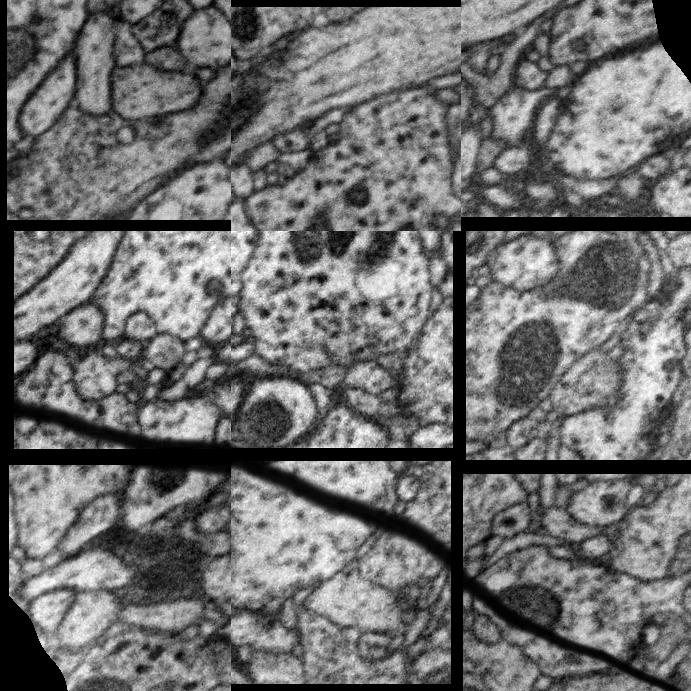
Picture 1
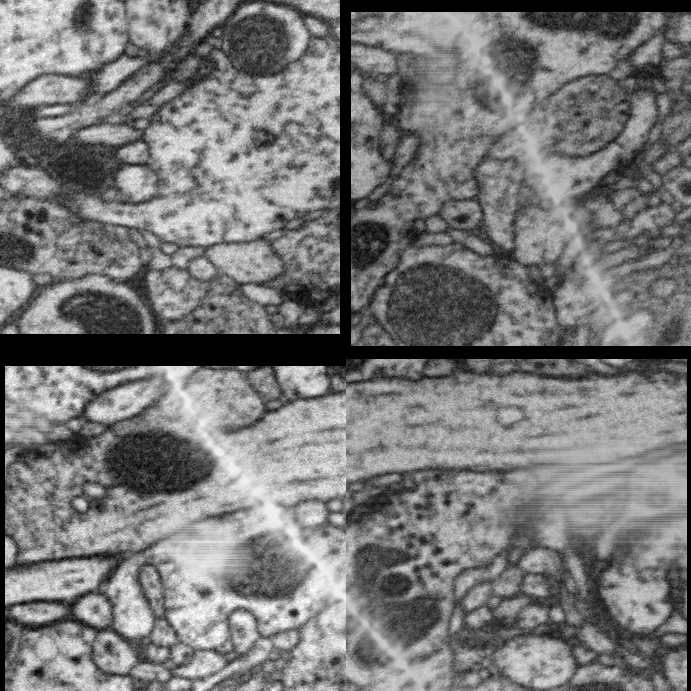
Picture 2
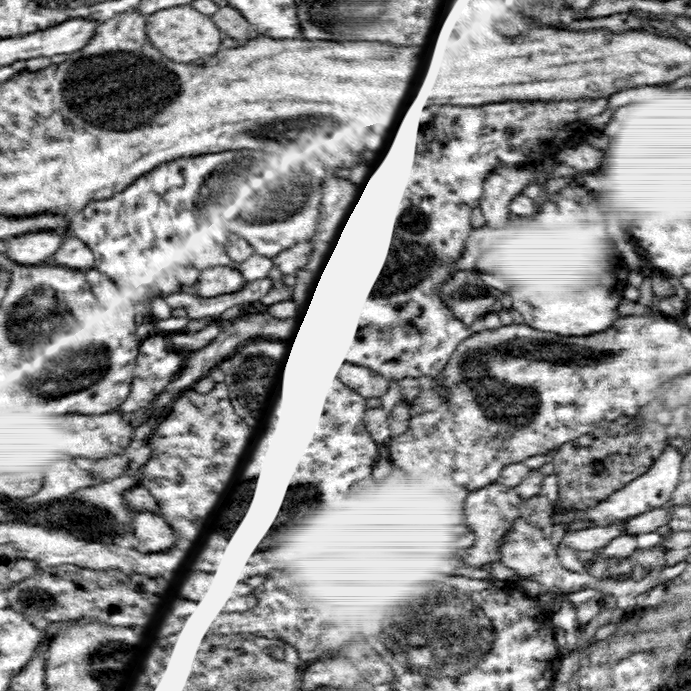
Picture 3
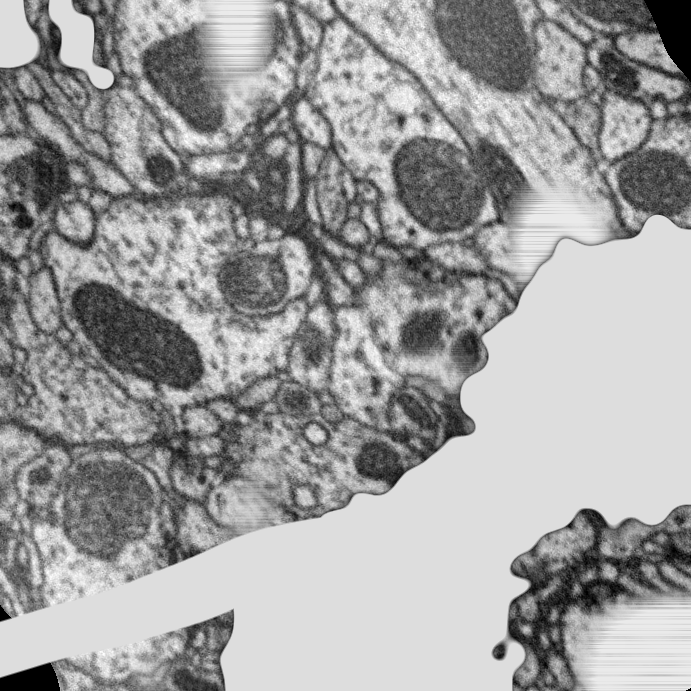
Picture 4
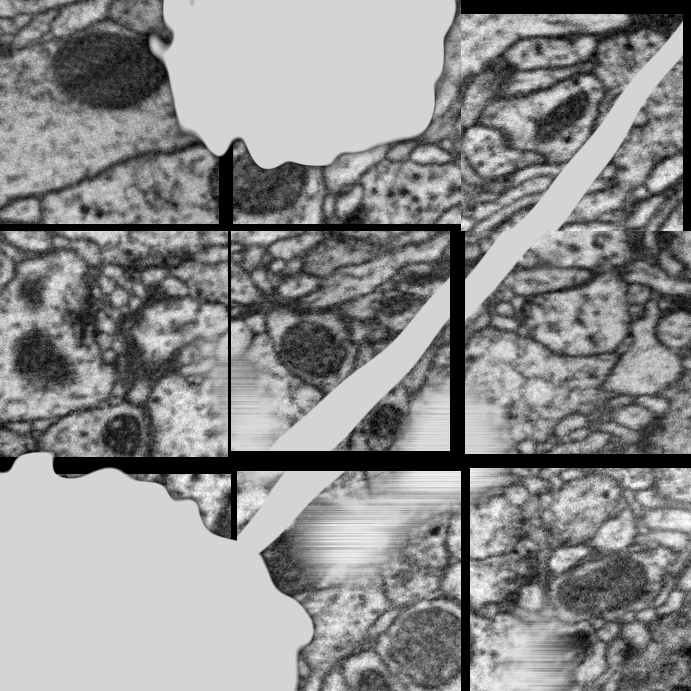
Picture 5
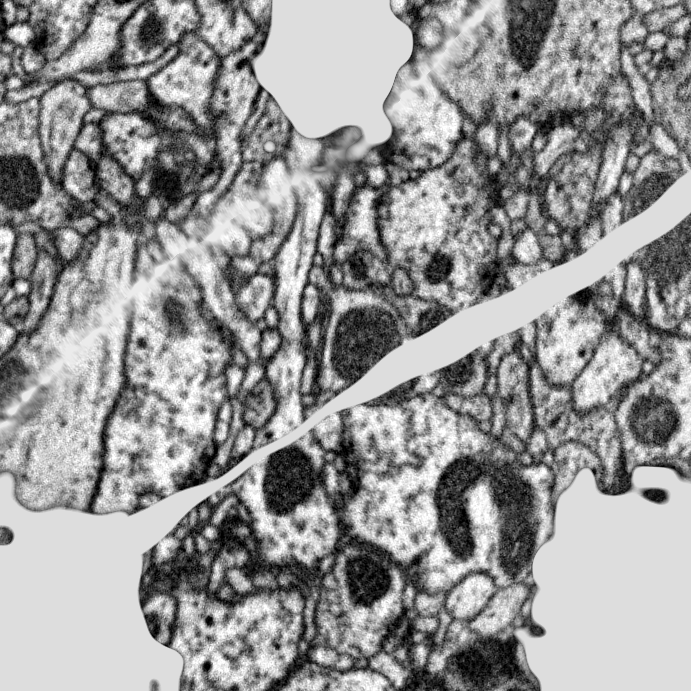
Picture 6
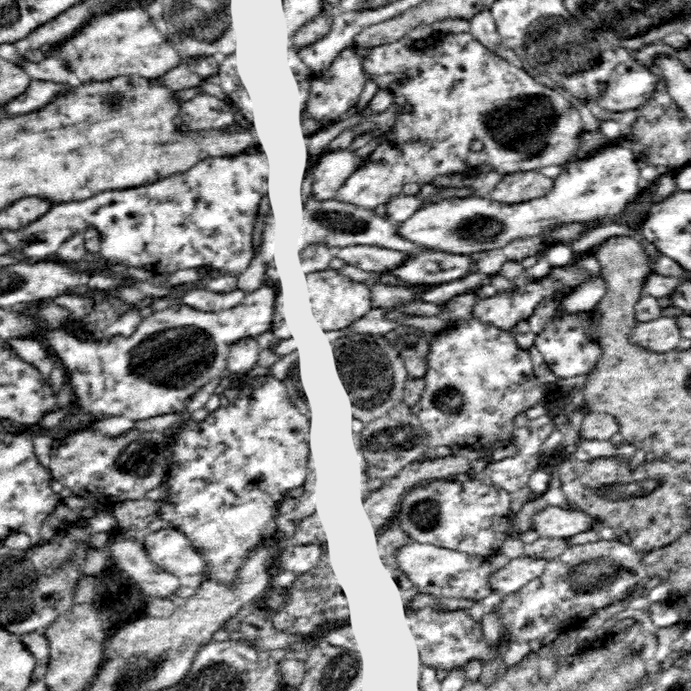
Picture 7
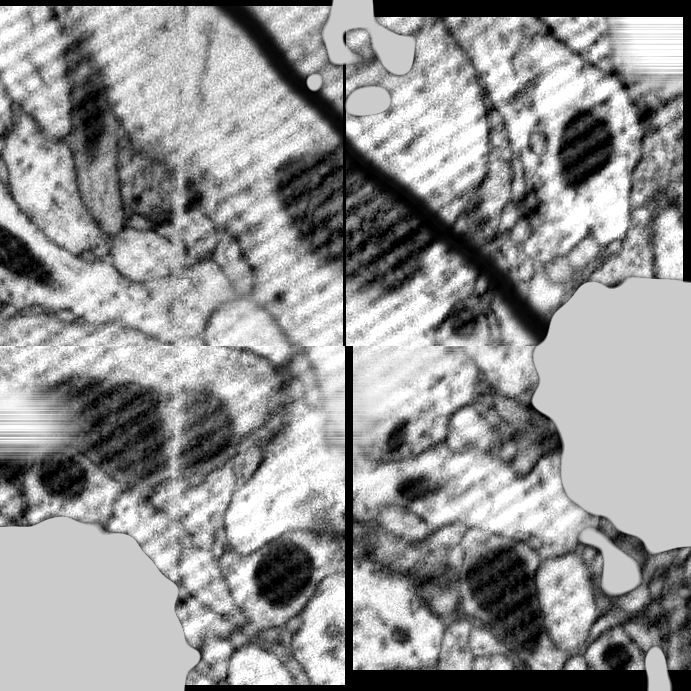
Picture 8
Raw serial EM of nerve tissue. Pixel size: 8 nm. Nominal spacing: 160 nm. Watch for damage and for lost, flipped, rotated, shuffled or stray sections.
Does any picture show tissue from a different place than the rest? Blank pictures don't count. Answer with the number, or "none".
8

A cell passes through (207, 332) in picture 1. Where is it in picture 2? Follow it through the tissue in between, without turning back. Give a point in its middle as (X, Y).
(244, 628)

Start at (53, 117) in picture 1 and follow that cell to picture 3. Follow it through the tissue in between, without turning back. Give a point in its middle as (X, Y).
(74, 35)

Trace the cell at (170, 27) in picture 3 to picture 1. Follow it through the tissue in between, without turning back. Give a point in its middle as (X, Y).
(140, 92)

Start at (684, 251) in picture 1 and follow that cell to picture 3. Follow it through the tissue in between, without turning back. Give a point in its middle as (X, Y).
(681, 394)

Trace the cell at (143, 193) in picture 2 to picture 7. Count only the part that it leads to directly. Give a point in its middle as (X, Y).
(169, 549)

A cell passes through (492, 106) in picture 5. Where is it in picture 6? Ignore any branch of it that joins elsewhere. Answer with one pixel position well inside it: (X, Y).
(226, 25)

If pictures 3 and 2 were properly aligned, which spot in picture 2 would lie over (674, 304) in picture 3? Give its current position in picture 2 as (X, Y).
(642, 656)

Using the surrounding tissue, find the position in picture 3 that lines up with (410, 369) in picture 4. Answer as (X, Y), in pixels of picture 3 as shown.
(405, 290)

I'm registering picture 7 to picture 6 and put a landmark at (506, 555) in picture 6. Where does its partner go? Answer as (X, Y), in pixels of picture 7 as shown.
(213, 565)

